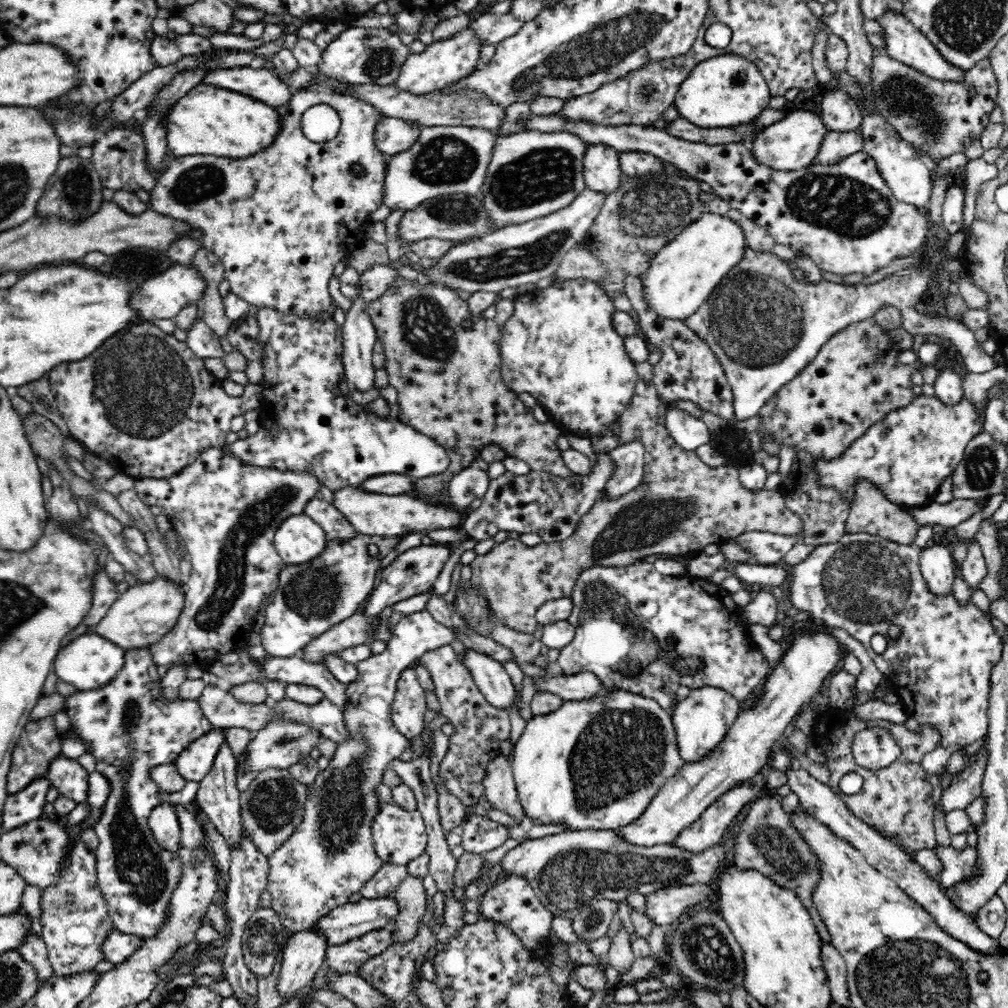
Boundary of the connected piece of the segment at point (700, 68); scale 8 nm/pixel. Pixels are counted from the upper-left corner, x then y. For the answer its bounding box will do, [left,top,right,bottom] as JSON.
[672,53,771,128]

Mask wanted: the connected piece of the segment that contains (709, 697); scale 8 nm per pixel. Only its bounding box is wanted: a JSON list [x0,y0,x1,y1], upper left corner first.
[670,686,740,763]

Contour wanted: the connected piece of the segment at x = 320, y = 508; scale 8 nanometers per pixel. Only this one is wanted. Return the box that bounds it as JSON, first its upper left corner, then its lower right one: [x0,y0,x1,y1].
[304,498,359,543]

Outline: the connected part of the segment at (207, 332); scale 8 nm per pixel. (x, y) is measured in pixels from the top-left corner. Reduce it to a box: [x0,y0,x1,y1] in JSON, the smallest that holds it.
[186,316,224,359]

